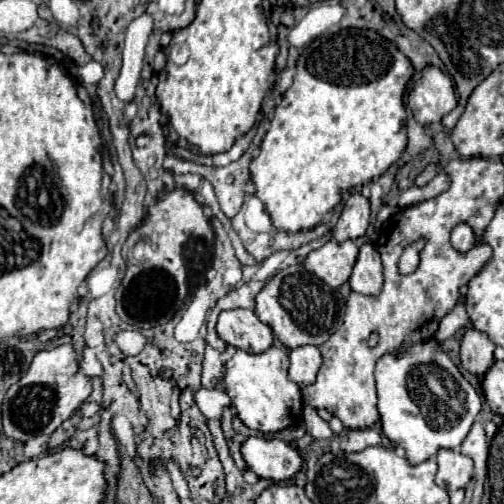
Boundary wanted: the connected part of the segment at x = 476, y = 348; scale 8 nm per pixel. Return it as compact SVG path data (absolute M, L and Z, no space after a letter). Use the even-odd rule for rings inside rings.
M467 328L461 338L461 364L463 364L463 368L481 378L493 364L493 350L495 350L495 344L491 344L487 332Z

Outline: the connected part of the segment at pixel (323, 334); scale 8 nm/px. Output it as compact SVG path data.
M301 264L279 270L255 296L255 314L263 324L267 324L275 338L279 338L287 348L299 348L305 344L321 346L333 332L343 324L345 300L339 290L321 282L315 274L307 272Z

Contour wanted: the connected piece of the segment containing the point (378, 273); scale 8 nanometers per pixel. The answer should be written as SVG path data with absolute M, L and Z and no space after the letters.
M363 242L349 278L351 290L361 292L361 294L379 294L383 286L383 268L381 268L381 258L371 242Z

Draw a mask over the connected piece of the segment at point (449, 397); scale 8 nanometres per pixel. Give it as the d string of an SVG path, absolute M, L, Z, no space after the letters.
M435 338L401 344L397 350L383 354L375 368L375 380L383 434L405 448L411 464L435 456L441 448L459 448L481 410L479 394Z

